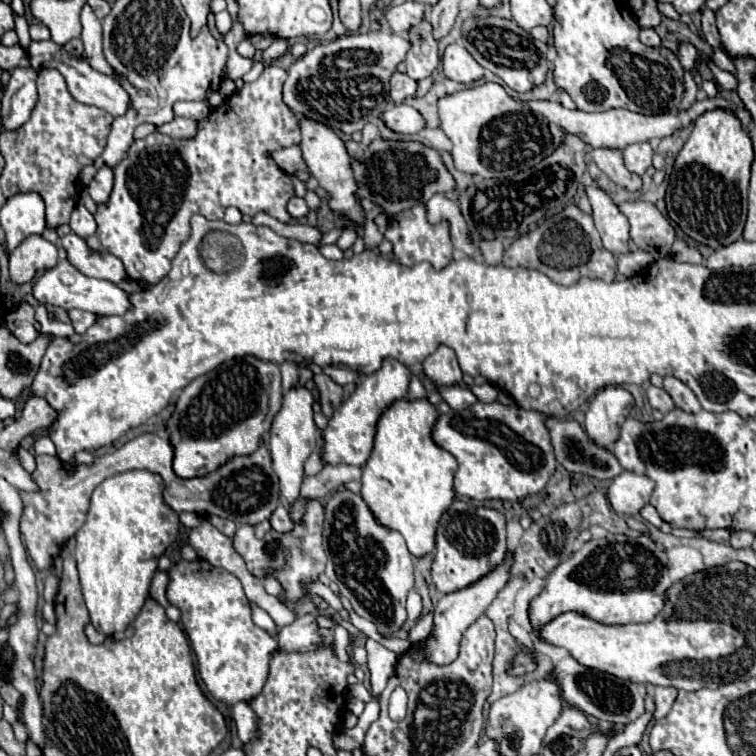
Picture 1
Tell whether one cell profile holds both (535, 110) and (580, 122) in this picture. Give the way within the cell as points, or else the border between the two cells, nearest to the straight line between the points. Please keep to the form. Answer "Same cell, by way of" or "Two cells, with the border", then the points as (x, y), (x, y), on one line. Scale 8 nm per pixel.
Same cell, by way of (558, 116)

